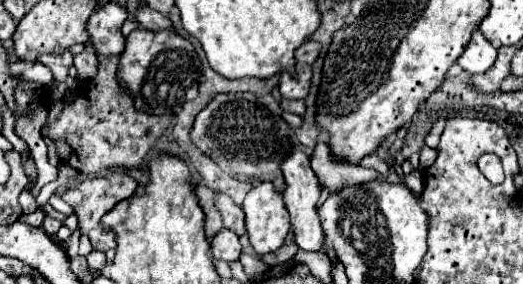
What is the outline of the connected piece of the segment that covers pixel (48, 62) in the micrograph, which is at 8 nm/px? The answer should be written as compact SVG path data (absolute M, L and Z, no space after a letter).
M66 49L60 55L52 55L52 53L42 55L42 57L38 57L38 63L50 67L56 81L64 81L68 77L68 67L72 67L72 59L74 59L72 53Z

